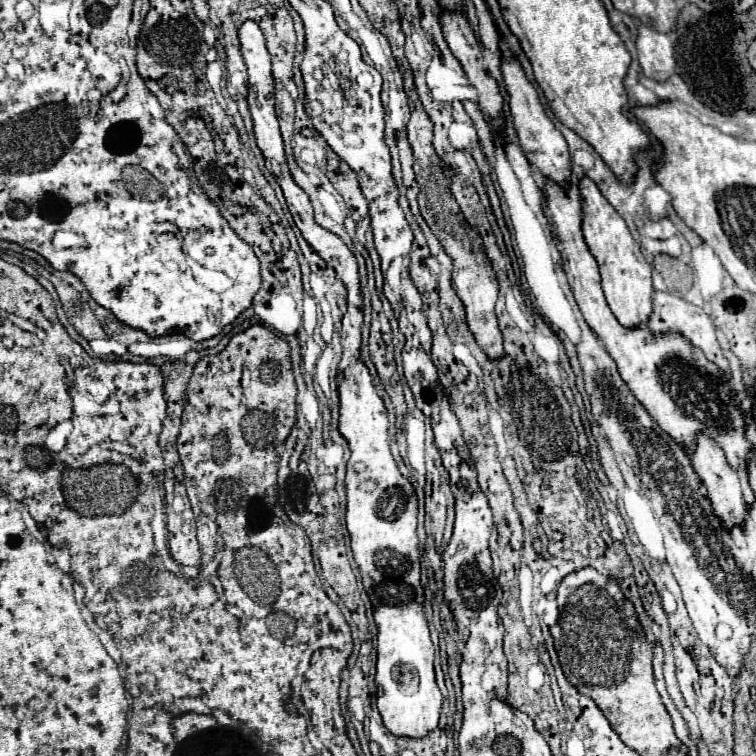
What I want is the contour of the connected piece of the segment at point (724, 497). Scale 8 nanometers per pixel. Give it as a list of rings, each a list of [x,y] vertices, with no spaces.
[[[699,434],[697,438],[697,448],[691,454],[691,464],[693,470],[699,474],[703,486],[707,488],[709,494],[709,502],[711,502],[711,512],[719,518],[721,526],[725,530],[731,530],[733,526],[743,526],[745,522],[745,514],[747,514],[747,504],[743,500],[743,492],[741,492],[741,480],[735,474],[735,470],[727,464],[723,450],[715,444],[715,440]]]

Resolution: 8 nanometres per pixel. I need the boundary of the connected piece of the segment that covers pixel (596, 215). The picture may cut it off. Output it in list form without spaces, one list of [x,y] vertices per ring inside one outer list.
[[[583,176],[579,180],[579,192],[581,192],[581,202],[583,202],[583,214],[585,214],[583,236],[585,236],[589,250],[593,252],[593,256],[599,262],[607,304],[623,326],[633,328],[633,326],[649,320],[651,310],[653,310],[651,264],[645,260],[639,244],[631,236],[625,220],[607,202],[607,198],[599,192],[599,188],[595,186],[595,182],[589,176]]]

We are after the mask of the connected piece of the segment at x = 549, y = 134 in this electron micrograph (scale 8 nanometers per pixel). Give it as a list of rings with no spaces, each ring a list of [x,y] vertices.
[[[503,58],[501,70],[503,70],[503,76],[505,76],[507,92],[511,96],[509,108],[511,108],[513,124],[515,124],[515,130],[519,134],[519,142],[521,142],[521,148],[523,148],[527,160],[535,168],[539,168],[539,172],[547,180],[555,182],[561,188],[567,188],[571,184],[571,156],[569,156],[569,148],[565,146],[565,138],[561,136],[559,130],[555,130],[553,122],[547,118],[547,114],[545,114],[545,110],[539,102],[537,90],[525,78],[525,72],[523,72],[521,64],[515,58],[511,58],[511,60]]]

